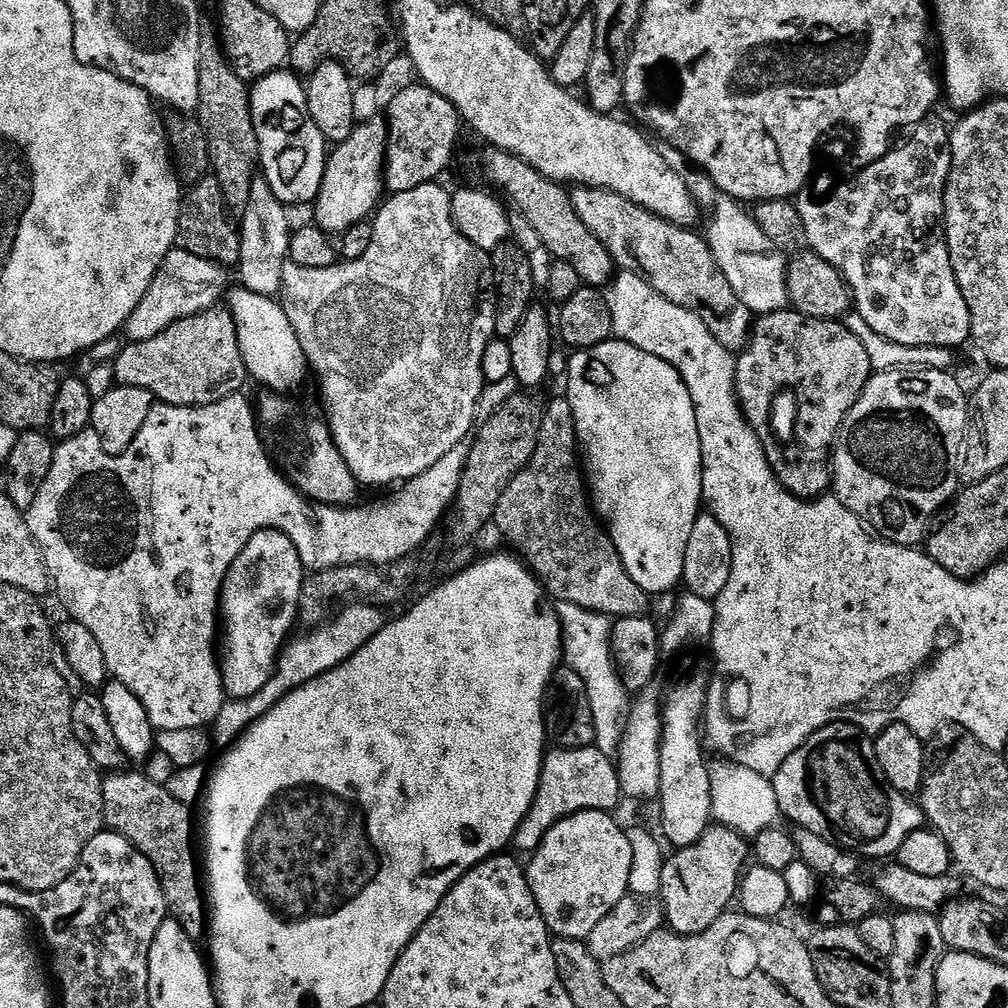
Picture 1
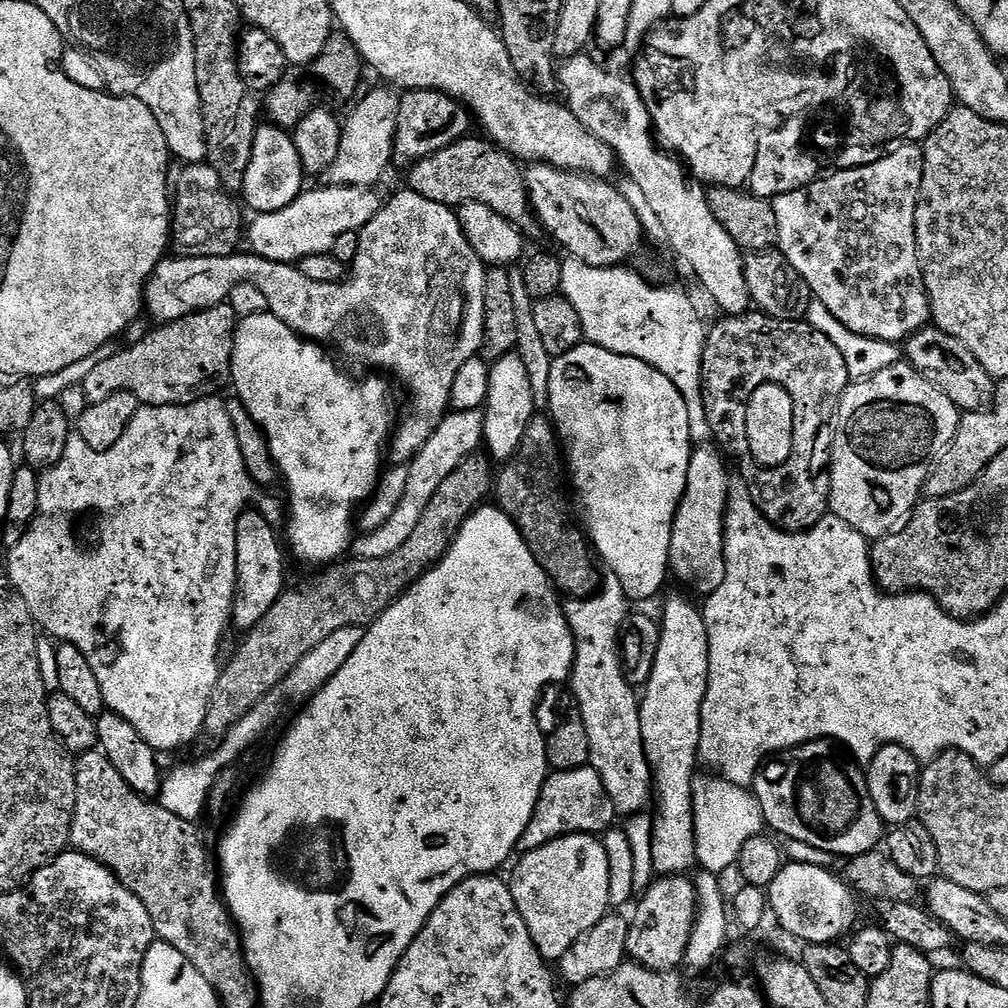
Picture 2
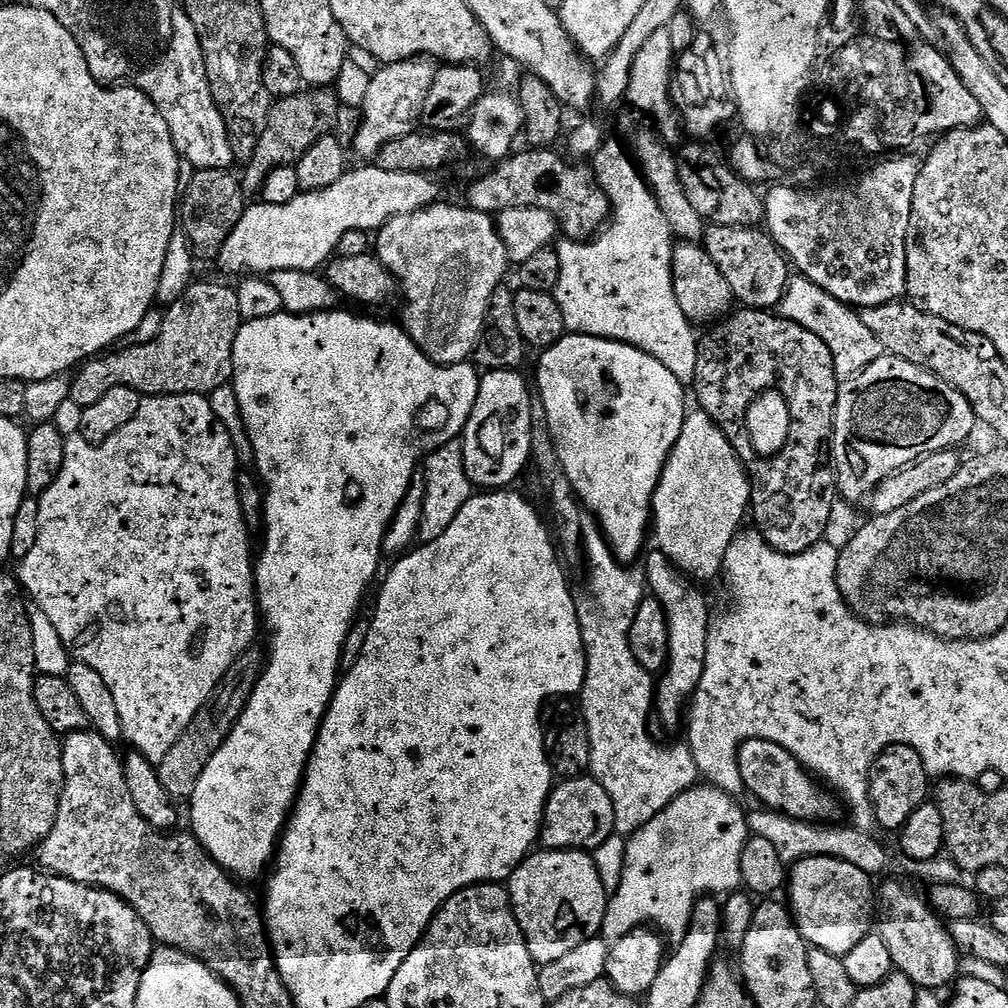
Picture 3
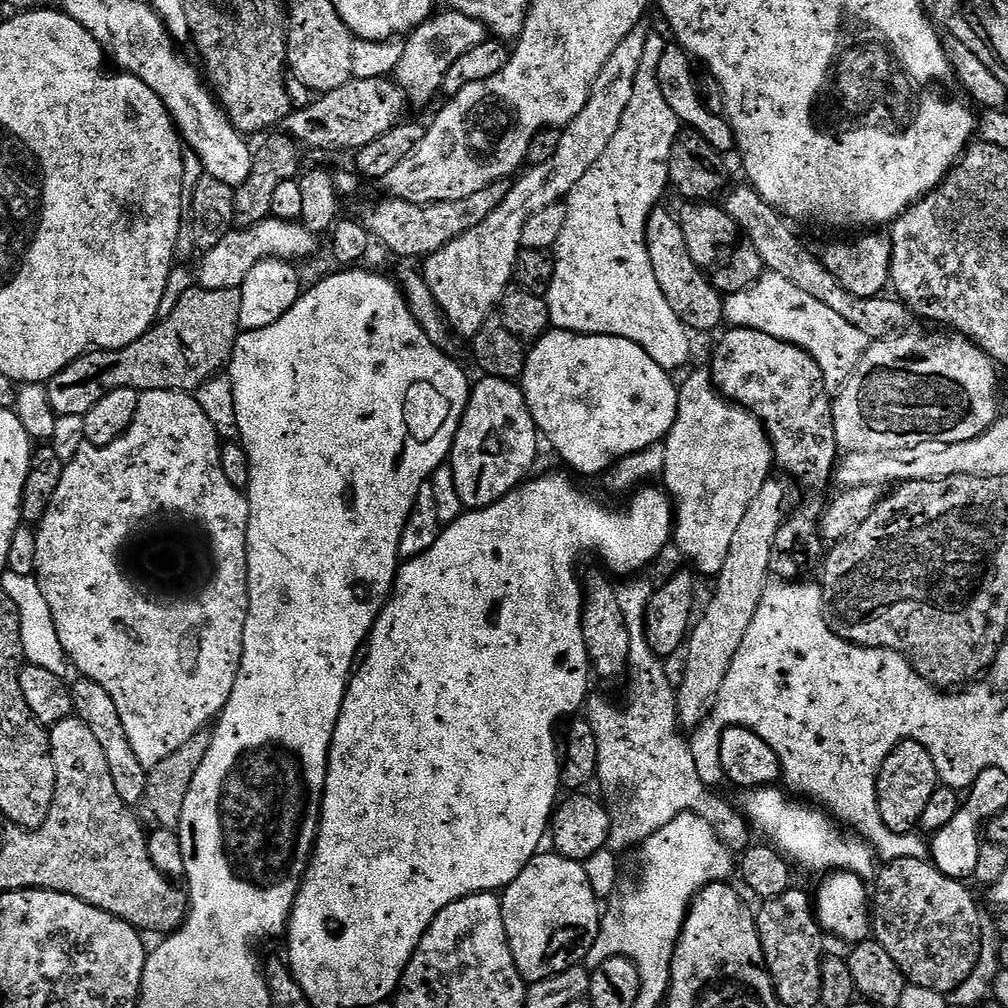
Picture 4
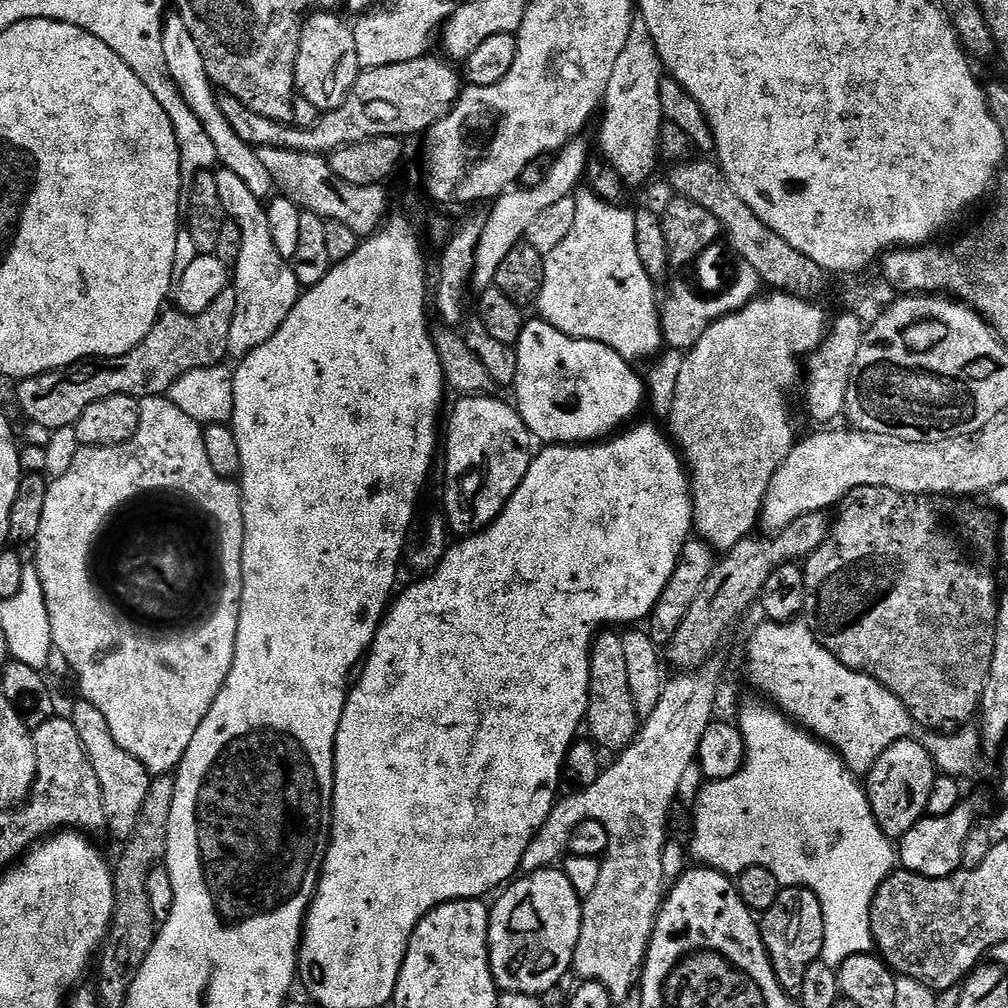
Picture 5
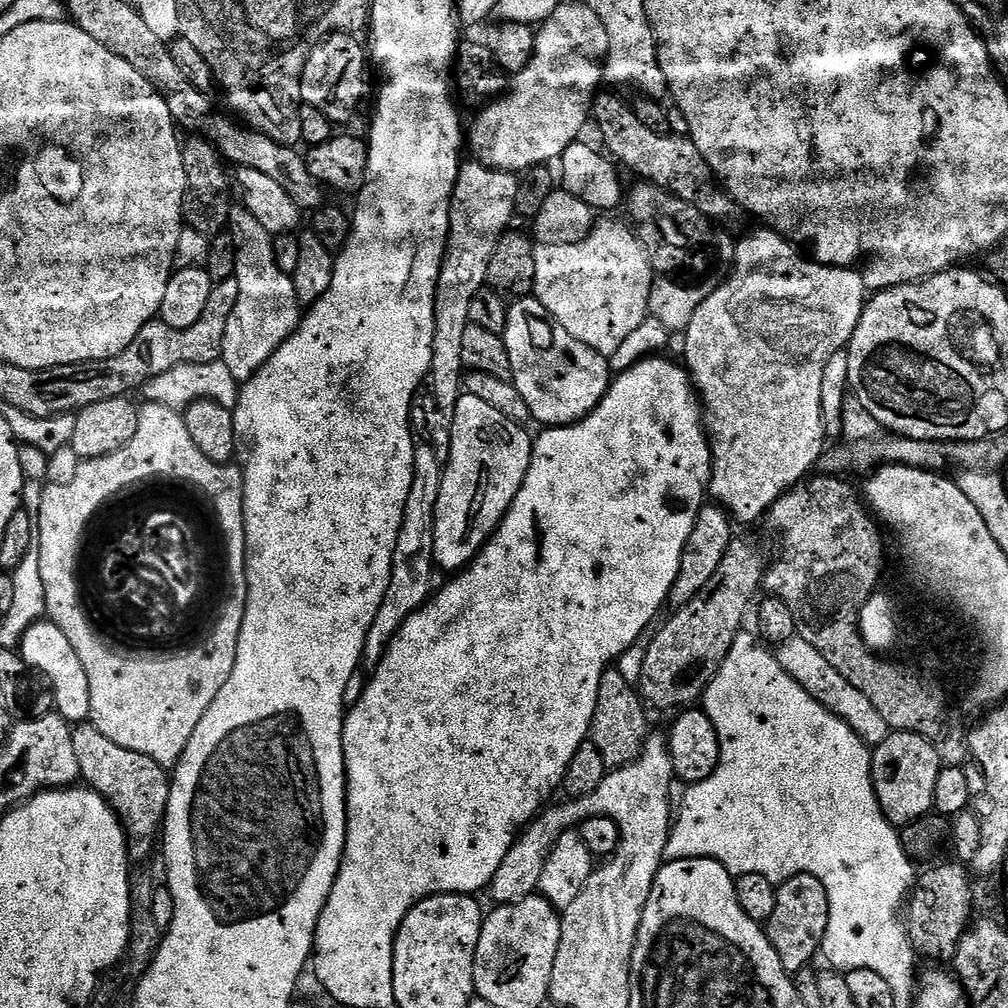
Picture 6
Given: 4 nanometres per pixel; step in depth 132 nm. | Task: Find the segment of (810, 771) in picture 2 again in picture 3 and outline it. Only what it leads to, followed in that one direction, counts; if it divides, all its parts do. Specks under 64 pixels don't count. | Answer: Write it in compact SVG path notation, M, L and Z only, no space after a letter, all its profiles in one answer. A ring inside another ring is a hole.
M747 740L745 744L740 745L738 766L745 789L749 793L753 792L765 809L783 813L796 820L835 821L832 819L836 816L837 797L782 746L765 740Z

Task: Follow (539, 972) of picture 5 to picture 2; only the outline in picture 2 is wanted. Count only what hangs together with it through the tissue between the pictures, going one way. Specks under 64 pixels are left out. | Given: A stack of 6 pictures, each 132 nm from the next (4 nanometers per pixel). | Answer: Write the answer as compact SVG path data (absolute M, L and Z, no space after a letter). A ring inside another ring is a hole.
M575 832L519 858L510 879L516 905L541 956L548 962L560 962L582 935L609 915L610 858L606 858L603 839Z

